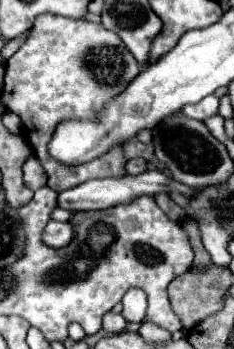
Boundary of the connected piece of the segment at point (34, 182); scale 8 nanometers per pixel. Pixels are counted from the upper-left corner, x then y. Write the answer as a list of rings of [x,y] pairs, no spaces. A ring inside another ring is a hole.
[[[34,155],[29,157],[32,158],[28,158],[22,166],[23,180],[24,184],[35,192],[46,185],[47,176],[39,160]]]

